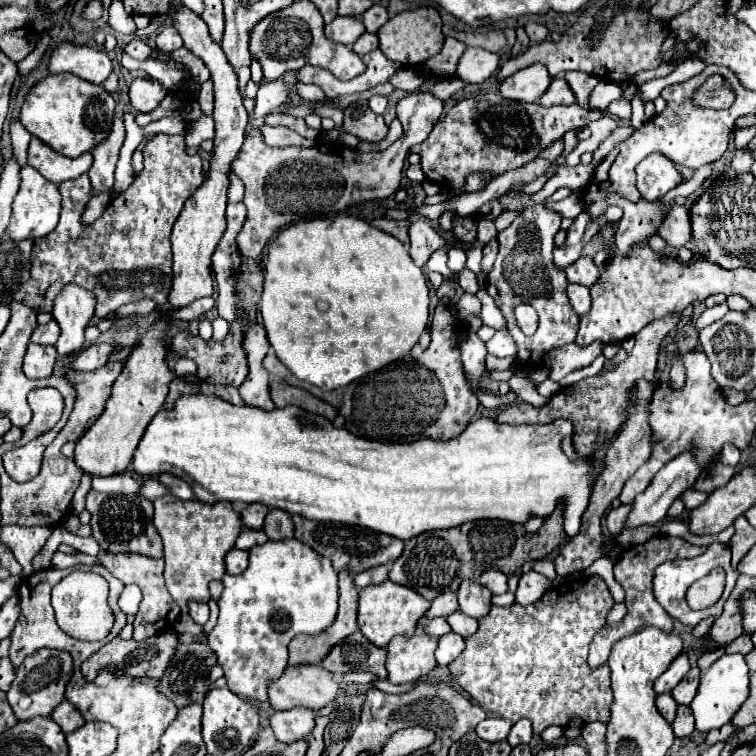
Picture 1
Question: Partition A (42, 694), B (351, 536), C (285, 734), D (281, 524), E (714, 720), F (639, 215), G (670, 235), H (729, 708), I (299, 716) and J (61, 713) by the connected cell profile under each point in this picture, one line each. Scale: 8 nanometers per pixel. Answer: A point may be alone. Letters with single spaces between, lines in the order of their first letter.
A
B
C I
D
E H
F
G
J

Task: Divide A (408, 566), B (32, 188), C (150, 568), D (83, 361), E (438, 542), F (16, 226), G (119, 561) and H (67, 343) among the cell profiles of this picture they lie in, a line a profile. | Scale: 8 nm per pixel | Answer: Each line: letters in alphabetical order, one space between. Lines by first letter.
A E
B F
C G
D
H

